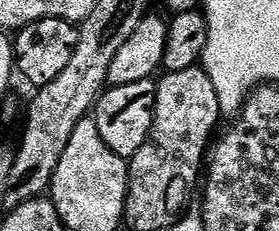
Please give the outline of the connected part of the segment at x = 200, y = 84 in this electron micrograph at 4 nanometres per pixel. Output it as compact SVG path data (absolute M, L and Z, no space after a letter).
M201 67L165 73L163 79L157 81L154 102L154 114L148 138L129 159L128 164L146 164L146 168L154 168L154 172L178 172L182 176L182 196L174 196L174 188L178 188L178 180L170 176L166 180L166 196L162 200L189 201L196 182L193 172L201 171L206 153L212 138L222 105L218 101L211 80Z

